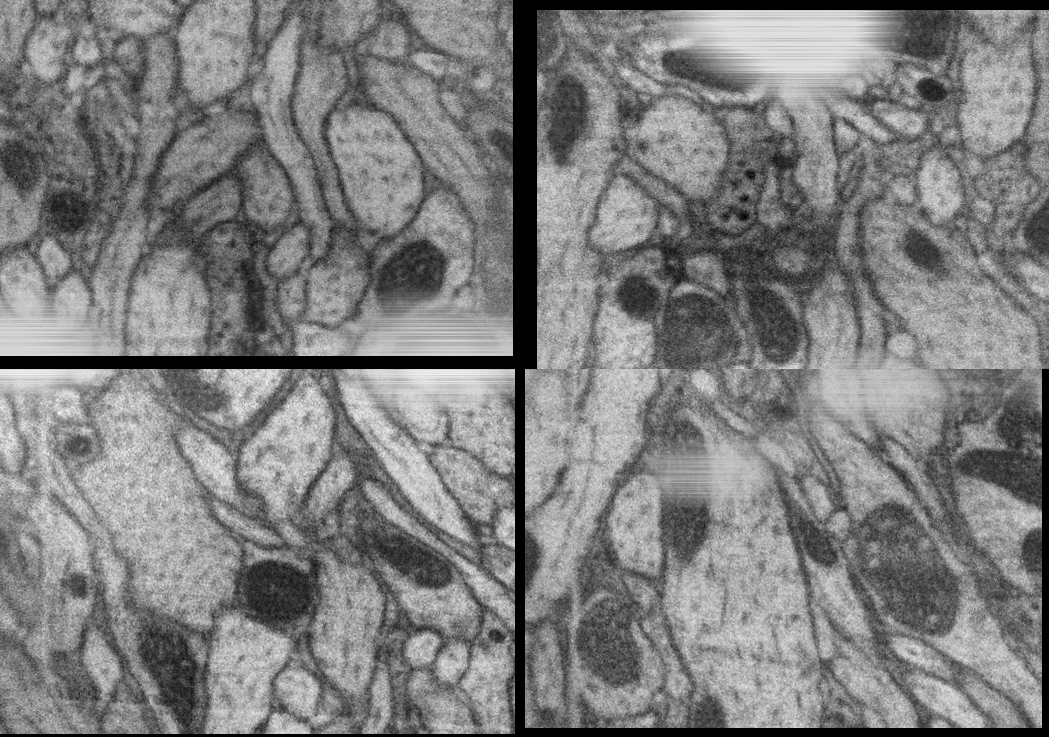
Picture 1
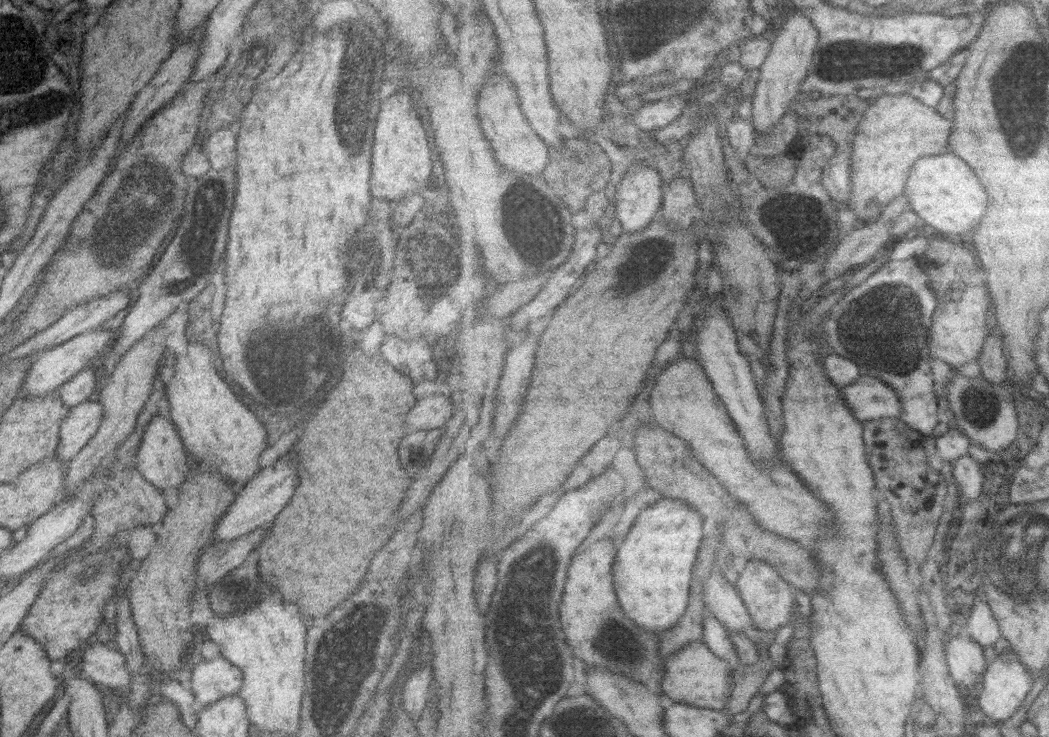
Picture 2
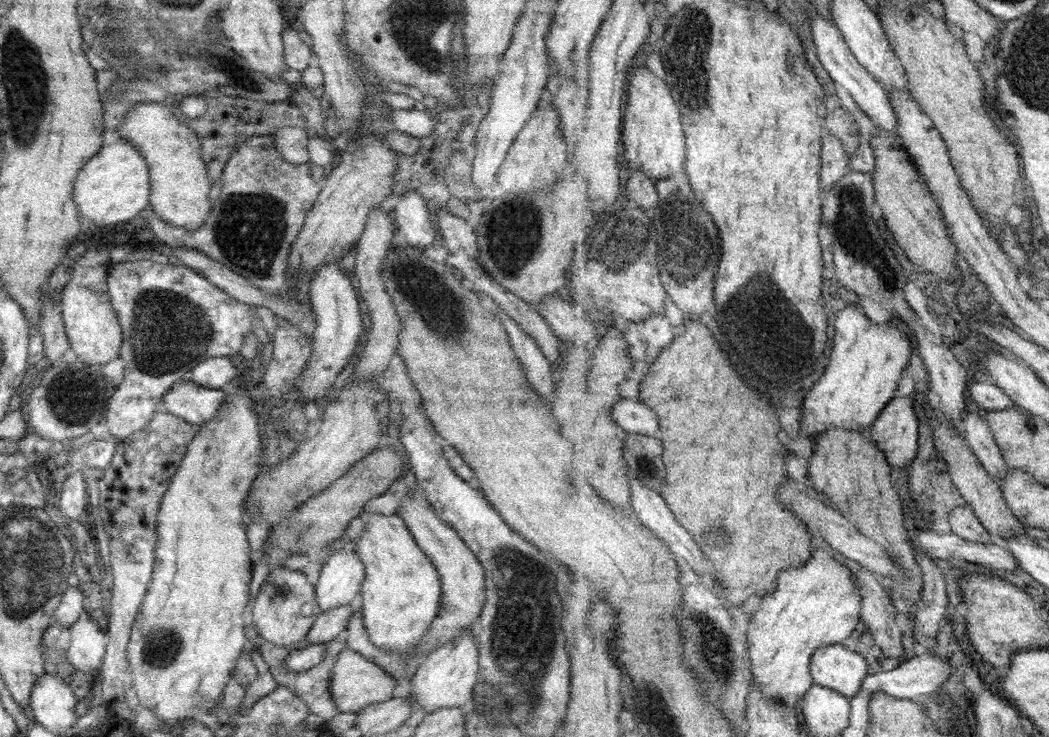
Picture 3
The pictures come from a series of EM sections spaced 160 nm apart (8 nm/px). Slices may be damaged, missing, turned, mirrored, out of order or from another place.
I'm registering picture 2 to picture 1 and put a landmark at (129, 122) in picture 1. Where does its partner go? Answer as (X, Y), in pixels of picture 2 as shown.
(907, 503)

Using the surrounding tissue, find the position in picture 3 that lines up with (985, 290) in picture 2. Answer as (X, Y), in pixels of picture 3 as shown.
(63, 290)

